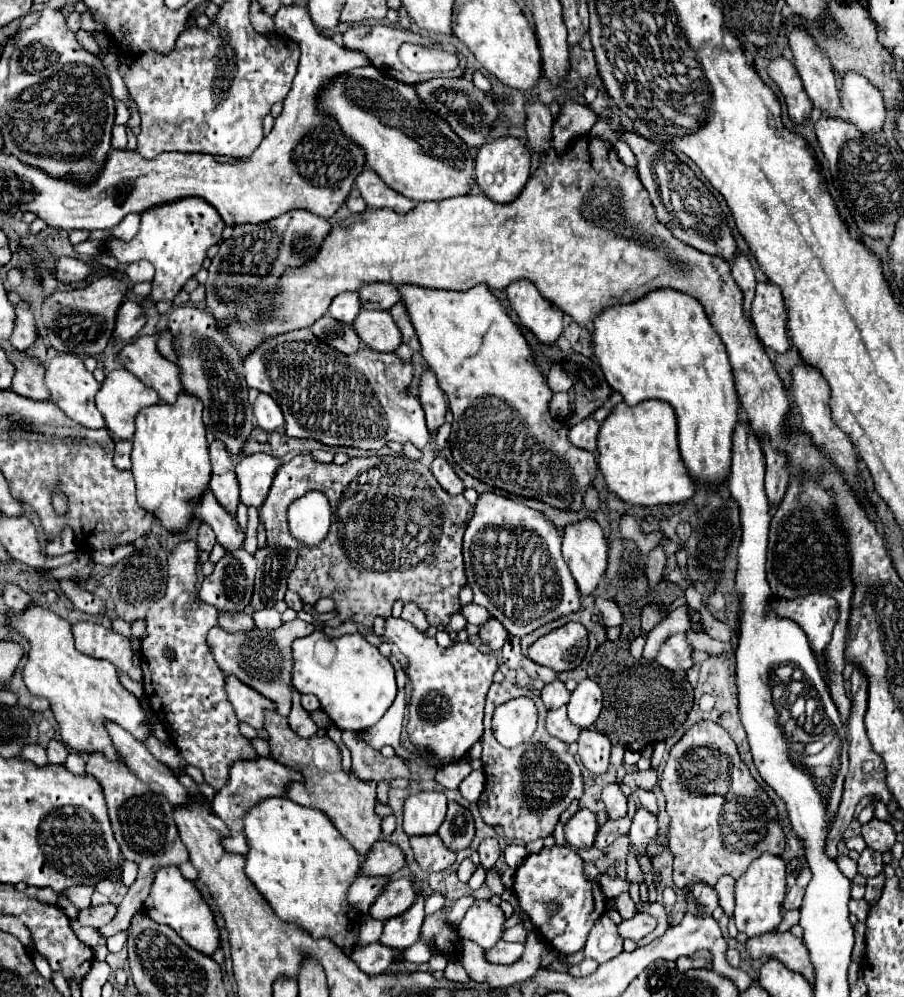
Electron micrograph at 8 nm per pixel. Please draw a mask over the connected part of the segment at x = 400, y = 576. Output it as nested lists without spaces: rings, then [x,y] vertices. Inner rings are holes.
[[[303,452],[283,462],[281,468],[277,470],[269,496],[259,508],[259,520],[265,526],[269,546],[275,548],[285,546],[287,550],[297,550],[295,546],[301,546],[301,550],[297,550],[297,562],[293,572],[289,574],[287,586],[289,590],[301,596],[303,604],[315,604],[319,598],[333,598],[341,620],[355,614],[355,620],[361,626],[369,628],[375,616],[383,618],[389,616],[397,600],[401,600],[403,604],[415,602],[425,612],[429,624],[437,626],[441,622],[447,624],[449,616],[459,610],[459,590],[467,582],[461,558],[461,540],[469,524],[471,512],[473,508],[463,498],[463,494],[459,496],[447,494],[433,478],[427,466],[421,466],[419,462],[405,464],[403,456],[351,458],[347,464],[337,466],[333,462],[329,464],[317,462],[309,452]],[[309,490],[321,490],[327,494],[333,512],[333,522],[337,522],[331,524],[329,538],[325,538],[323,546],[317,548],[303,548],[303,544],[297,544],[289,536],[285,524],[289,504]]]

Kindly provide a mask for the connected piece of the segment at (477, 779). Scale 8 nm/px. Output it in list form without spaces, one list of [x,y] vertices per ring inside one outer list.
[[[473,770],[459,786],[459,792],[465,800],[469,802],[477,802],[477,798],[481,796],[483,792],[483,786],[485,786],[485,774],[483,770]]]

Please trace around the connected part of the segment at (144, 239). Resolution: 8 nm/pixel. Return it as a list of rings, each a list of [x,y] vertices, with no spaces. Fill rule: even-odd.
[[[183,198],[161,206],[153,206],[147,212],[143,212],[139,234],[129,242],[117,240],[113,236],[107,238],[103,242],[103,252],[113,256],[119,264],[149,260],[155,266],[155,278],[151,294],[145,296],[145,300],[157,304],[159,300],[173,300],[181,292],[183,284],[203,268],[207,250],[221,240],[223,228],[225,222],[217,216],[217,210],[211,204],[197,198]]]

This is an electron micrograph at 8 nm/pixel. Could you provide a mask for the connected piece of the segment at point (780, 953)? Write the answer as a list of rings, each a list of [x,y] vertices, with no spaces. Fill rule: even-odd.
[[[775,930],[775,932],[769,932],[769,936],[749,938],[745,948],[753,960],[777,958],[789,970],[799,972],[807,980],[813,980],[813,966],[809,964],[809,956],[805,952],[803,940],[795,938],[791,932]]]

